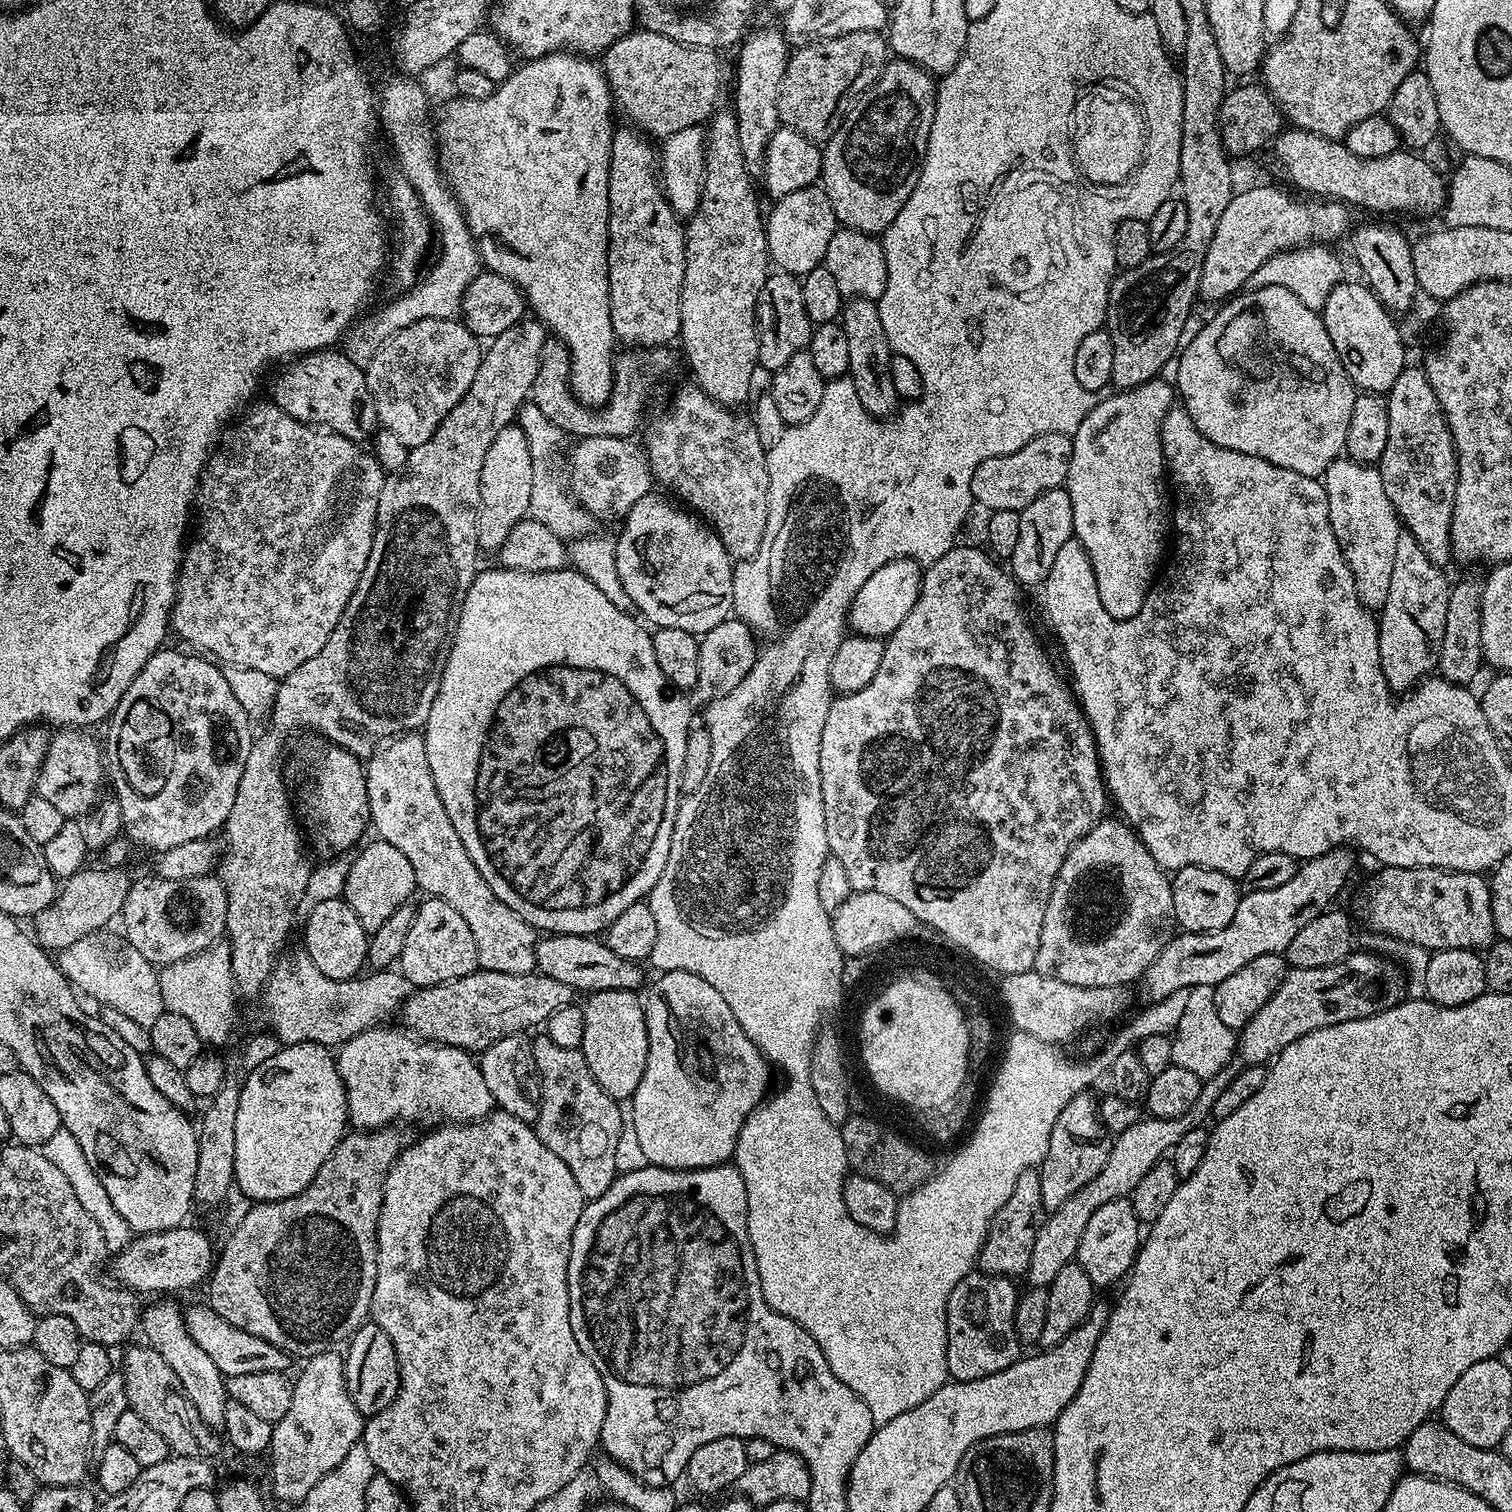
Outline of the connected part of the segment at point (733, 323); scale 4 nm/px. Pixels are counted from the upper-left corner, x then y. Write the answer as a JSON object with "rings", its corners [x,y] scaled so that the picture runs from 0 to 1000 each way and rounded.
{"rings":[[[479,70],[471,75],[467,82],[467,92],[466,93],[466,122],[463,133],[460,137],[460,141],[454,144],[454,153],[452,154],[452,162],[454,163],[454,173],[452,174],[452,186],[451,187],[451,197],[450,198],[450,221],[449,227],[452,227],[452,235],[460,248],[460,253],[466,259],[470,265],[474,265],[479,269],[487,269],[484,267],[495,267],[497,259],[497,248],[501,246],[501,239],[503,237],[503,224],[500,219],[500,200],[501,194],[509,181],[509,170],[508,168],[508,155],[507,153],[507,146],[503,143],[503,132],[500,130],[500,124],[498,117],[495,115],[493,104],[491,102],[491,94],[488,94],[488,81],[487,75],[483,71]]]}

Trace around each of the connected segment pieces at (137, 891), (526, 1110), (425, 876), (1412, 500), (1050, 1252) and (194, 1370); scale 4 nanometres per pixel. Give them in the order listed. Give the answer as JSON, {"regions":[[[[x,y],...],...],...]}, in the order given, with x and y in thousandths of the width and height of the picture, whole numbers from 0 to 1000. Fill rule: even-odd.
{"regions":[[[[103,578],[88,581],[81,604],[82,619],[87,630],[103,639],[114,638],[140,627],[149,618],[151,595],[148,583],[138,578],[122,582],[110,582]]],[[[347,684],[332,687],[317,696],[316,703],[326,731],[331,735],[340,737],[340,739],[354,744],[357,736],[357,711],[353,702],[352,688]]],[[[277,483],[268,484],[261,488],[257,489],[256,491],[251,495],[246,500],[246,503],[243,503],[242,522],[243,523],[243,532],[245,533],[245,545],[247,548],[248,552],[251,555],[258,557],[258,560],[261,560],[265,565],[269,565],[269,568],[271,570],[271,573],[274,573],[274,581],[275,581],[275,587],[279,591],[284,593],[294,595],[298,599],[300,599],[300,602],[303,602],[303,604],[306,604],[306,607],[308,607],[308,612],[311,612],[311,618],[313,618],[313,623],[316,628],[316,639],[319,642],[343,644],[345,646],[346,643],[351,643],[354,640],[354,626],[356,624],[355,614],[351,614],[347,608],[343,604],[340,604],[340,602],[337,602],[337,599],[335,599],[335,597],[332,597],[324,589],[324,586],[321,586],[321,581],[319,581],[319,578],[316,578],[316,573],[313,573],[313,570],[311,570],[311,565],[308,565],[308,560],[306,560],[306,554],[303,554],[303,549],[300,549],[300,544],[298,544],[298,538],[295,538],[295,533],[292,533],[292,528],[290,525],[290,522],[287,520],[287,515],[284,512],[284,504],[282,501],[282,493],[280,493],[280,486]]],[[[930,242],[927,247],[925,247],[925,253],[922,253],[917,264],[919,288],[917,290],[917,298],[914,298],[914,303],[911,305],[917,329],[919,329],[927,347],[935,353],[943,369],[951,374],[957,374],[960,370],[959,345],[962,340],[963,296],[955,272],[948,261],[948,255],[946,255],[939,242]]],[[[812,705],[803,710],[802,712],[797,714],[794,718],[792,728],[779,739],[766,740],[757,738],[750,745],[746,745],[745,748],[740,749],[736,753],[733,759],[731,771],[727,774],[727,776],[712,790],[706,792],[702,798],[696,800],[693,803],[694,805],[691,808],[690,806],[686,812],[681,837],[679,842],[679,847],[681,847],[679,849],[682,851],[692,852],[694,848],[697,848],[700,840],[702,840],[702,837],[705,837],[711,833],[713,822],[715,821],[718,811],[726,798],[738,793],[747,792],[749,786],[753,784],[757,776],[775,761],[785,748],[798,743],[797,741],[802,738],[802,732],[803,729],[806,729],[806,724],[808,724],[808,721],[811,721],[815,711],[815,707]]],[[[111,858],[104,860],[106,860],[99,863],[96,868],[95,866],[94,868],[94,881],[95,878],[95,884],[98,886],[96,886],[97,891],[101,892],[112,903],[112,906],[118,909],[118,914],[120,914],[120,919],[123,925],[126,925],[128,933],[131,933],[131,938],[134,938],[134,940],[136,940],[138,944],[147,945],[149,927],[151,926],[149,911],[146,908],[144,903],[142,903],[139,896],[136,896],[136,893],[134,893],[134,890],[131,890],[131,888],[126,885],[122,876],[120,863],[113,862],[111,860],[113,859]]]]}

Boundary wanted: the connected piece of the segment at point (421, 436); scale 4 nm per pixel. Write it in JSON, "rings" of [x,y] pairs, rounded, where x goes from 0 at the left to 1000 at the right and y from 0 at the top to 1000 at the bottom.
{"rings":[[[282,210],[279,213],[274,213],[274,216],[269,216],[269,218],[263,218],[251,229],[241,247],[247,263],[251,281],[263,288],[271,298],[279,294],[308,262],[308,258],[311,258],[313,247],[316,247],[318,235],[318,226],[304,211]]]}

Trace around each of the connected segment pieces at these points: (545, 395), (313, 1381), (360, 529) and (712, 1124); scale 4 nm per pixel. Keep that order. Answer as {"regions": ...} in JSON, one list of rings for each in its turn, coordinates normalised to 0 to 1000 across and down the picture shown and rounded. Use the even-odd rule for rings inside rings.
{"regions":[[[[363,224],[358,229],[356,250],[353,250],[351,267],[356,269],[356,271],[358,271],[358,274],[361,274],[361,276],[364,279],[366,279],[366,282],[369,282],[376,289],[417,289],[418,285],[421,282],[422,282],[421,284],[424,282],[423,274],[425,274],[426,269],[429,267],[429,261],[431,261],[431,256],[444,243],[444,231],[444,229],[440,229],[411,232],[406,238],[403,263],[401,267],[392,271],[384,267],[376,255],[376,245],[378,241],[376,229],[370,225]]],[[[222,893],[211,894],[209,897],[203,897],[200,900],[201,905],[195,908],[192,925],[192,933],[187,935],[187,938],[180,942],[180,987],[185,992],[188,992],[190,996],[197,995],[202,988],[210,983],[210,980],[218,972],[221,972],[231,962],[235,955],[239,954],[241,948],[242,937],[234,930],[228,913],[228,897]]],[[[179,266],[166,270],[165,269],[161,273],[161,275],[162,274],[161,280],[157,281],[153,286],[151,285],[147,289],[147,293],[138,302],[138,306],[135,308],[135,311],[132,313],[132,320],[130,323],[128,331],[128,351],[124,358],[122,367],[119,368],[119,378],[116,380],[116,397],[114,399],[112,415],[114,419],[117,418],[125,426],[125,427],[124,427],[125,429],[132,433],[137,433],[141,437],[145,438],[146,440],[154,439],[163,443],[171,443],[173,446],[187,448],[199,440],[200,438],[207,435],[210,430],[216,427],[216,423],[218,422],[221,414],[224,414],[224,411],[239,382],[239,377],[242,377],[242,372],[245,364],[243,360],[247,358],[251,327],[253,325],[255,313],[248,302],[241,297],[240,299],[238,297],[240,296],[237,293],[230,291],[228,288],[224,288],[223,286],[212,284],[206,280],[201,280],[199,278],[195,278],[192,274]],[[201,302],[206,303],[206,306],[208,306],[208,302],[213,302],[212,304],[220,303],[220,307],[216,310],[218,311],[218,313],[224,315],[224,319],[228,323],[225,340],[214,341],[214,345],[217,345],[217,347],[213,347],[213,349],[209,349],[208,347],[205,347],[205,345],[208,345],[208,343],[204,343],[197,339],[194,340],[194,313],[197,313],[197,315],[201,313]]],[[[460,644],[456,645],[454,647],[442,647],[440,648],[442,649],[440,649],[439,654],[437,655],[437,659],[434,661],[435,669],[429,669],[428,670],[429,699],[427,700],[427,710],[425,710],[425,716],[422,716],[422,721],[417,726],[419,731],[419,747],[422,749],[423,757],[425,757],[429,771],[448,774],[474,772],[476,770],[482,769],[486,765],[488,750],[495,737],[503,732],[509,724],[508,716],[511,714],[511,709],[512,712],[512,706],[508,703],[507,698],[495,686],[493,681],[491,681],[488,673],[485,673],[485,668],[483,668],[483,665],[480,663],[480,660],[478,660],[478,657],[475,657],[475,655],[472,655],[472,652],[470,652],[470,649],[467,649],[464,646]]]]}

